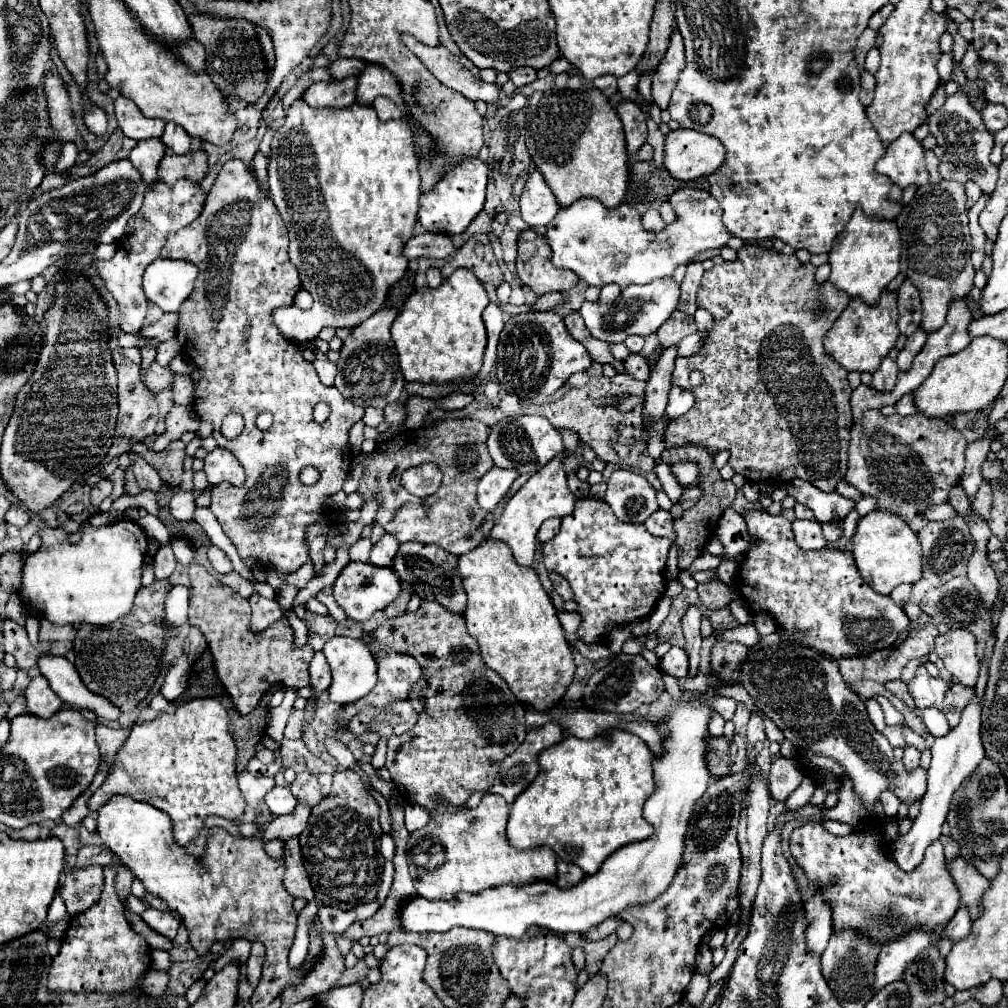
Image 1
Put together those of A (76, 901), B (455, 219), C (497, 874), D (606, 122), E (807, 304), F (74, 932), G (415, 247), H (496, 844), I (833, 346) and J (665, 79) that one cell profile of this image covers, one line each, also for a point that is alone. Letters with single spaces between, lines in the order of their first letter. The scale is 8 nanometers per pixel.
A
B
C H
D
E
F
G
I
J

